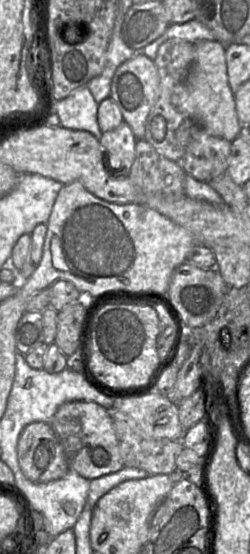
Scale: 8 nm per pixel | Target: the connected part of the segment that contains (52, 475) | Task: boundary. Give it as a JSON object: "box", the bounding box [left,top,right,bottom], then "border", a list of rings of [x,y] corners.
{"box":[17,422,70,483],"border":[[[34,422],[23,429],[17,457],[23,474],[34,483],[61,479],[70,470],[63,446],[47,422]]]}

